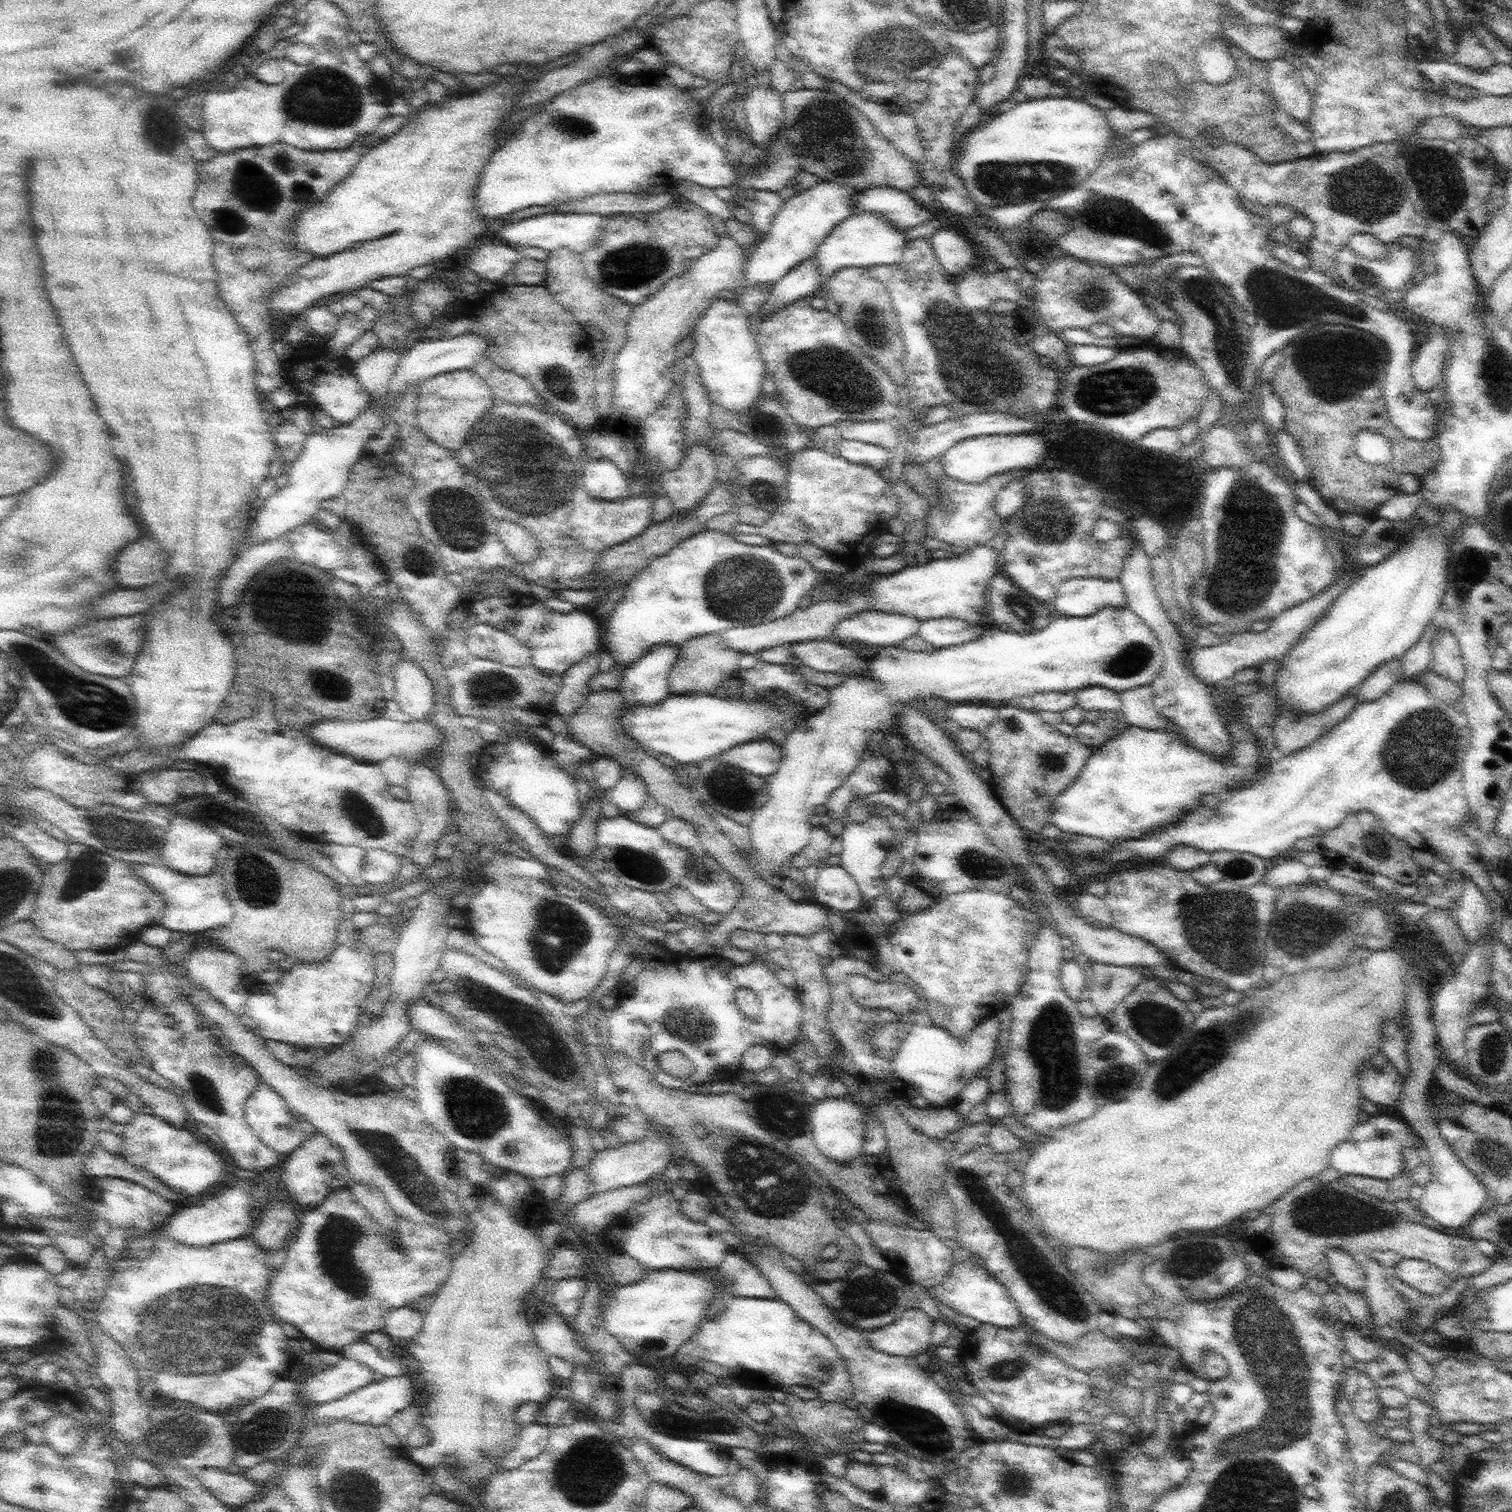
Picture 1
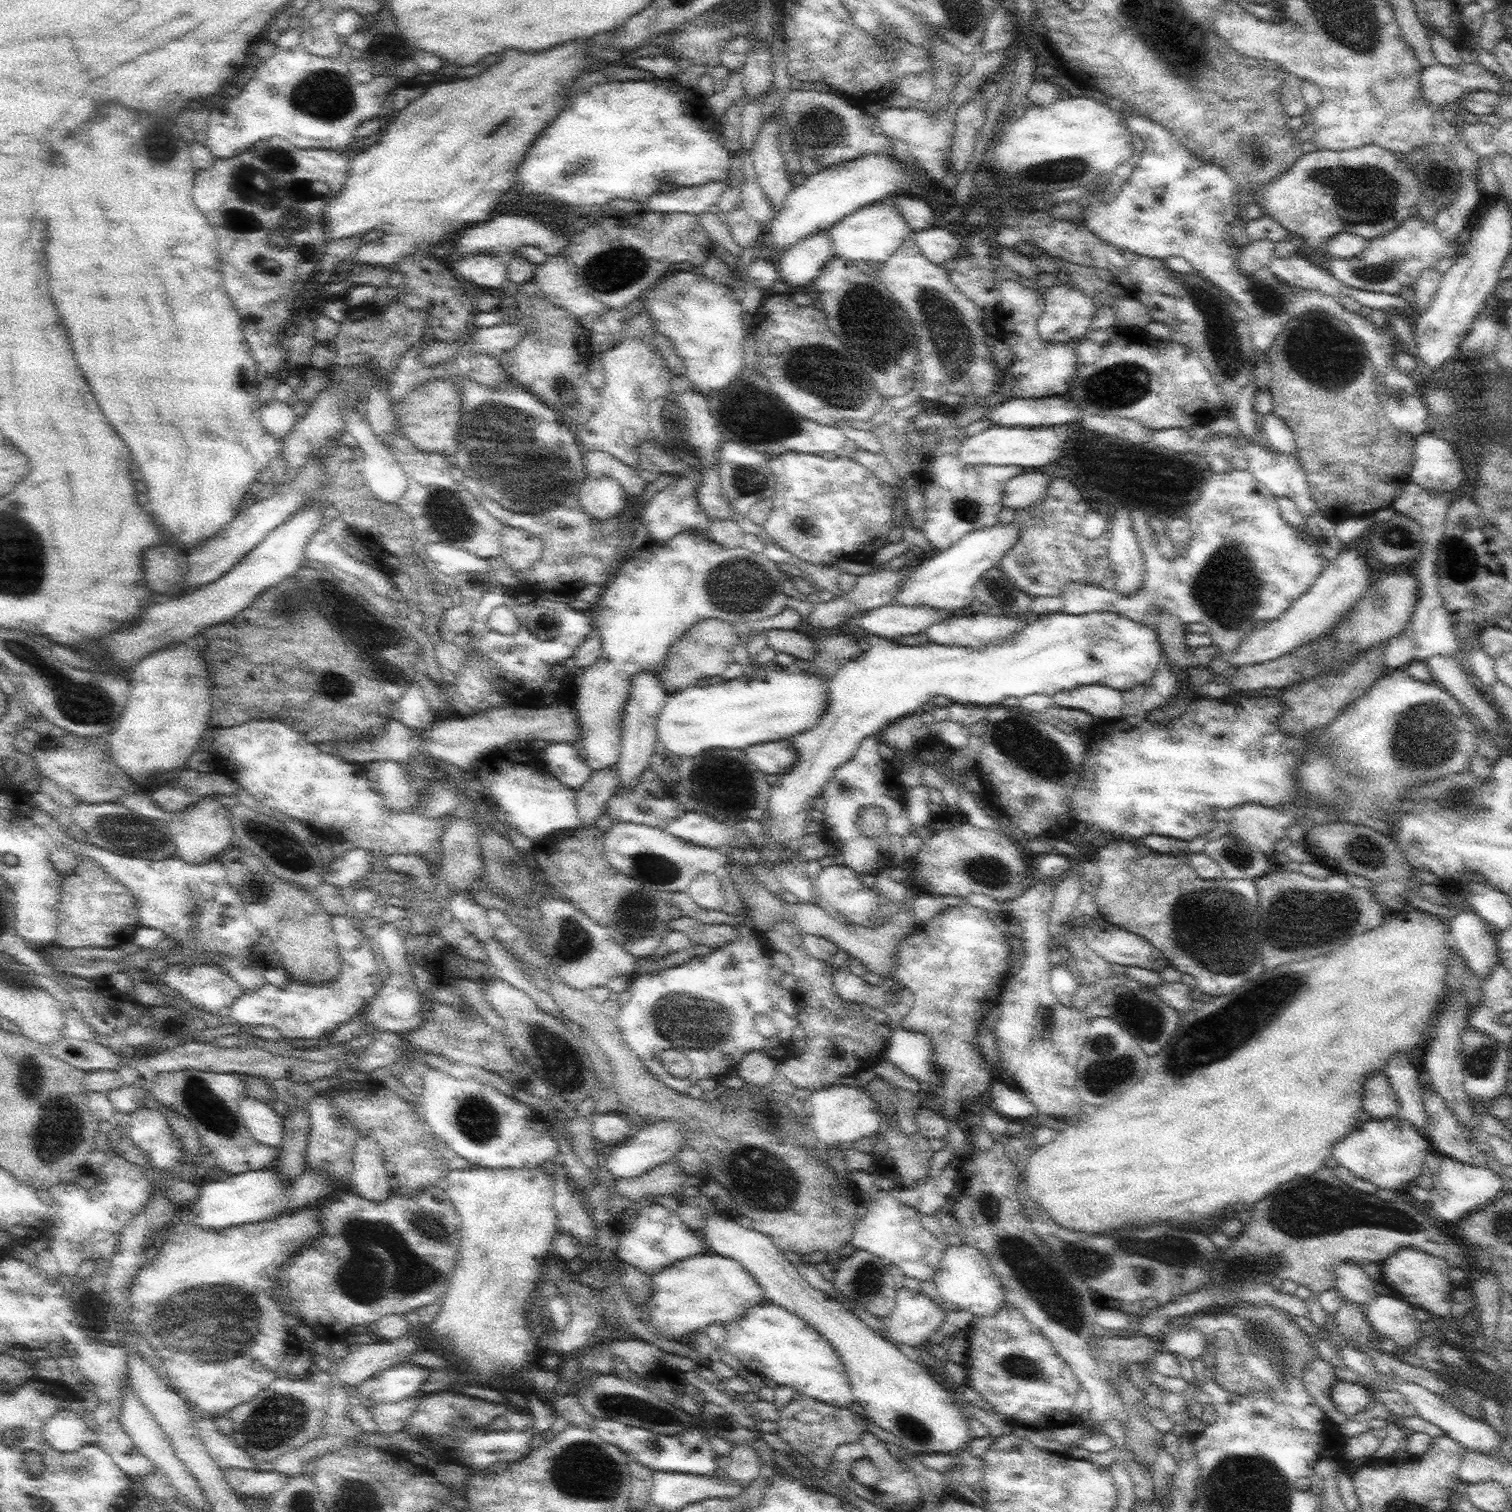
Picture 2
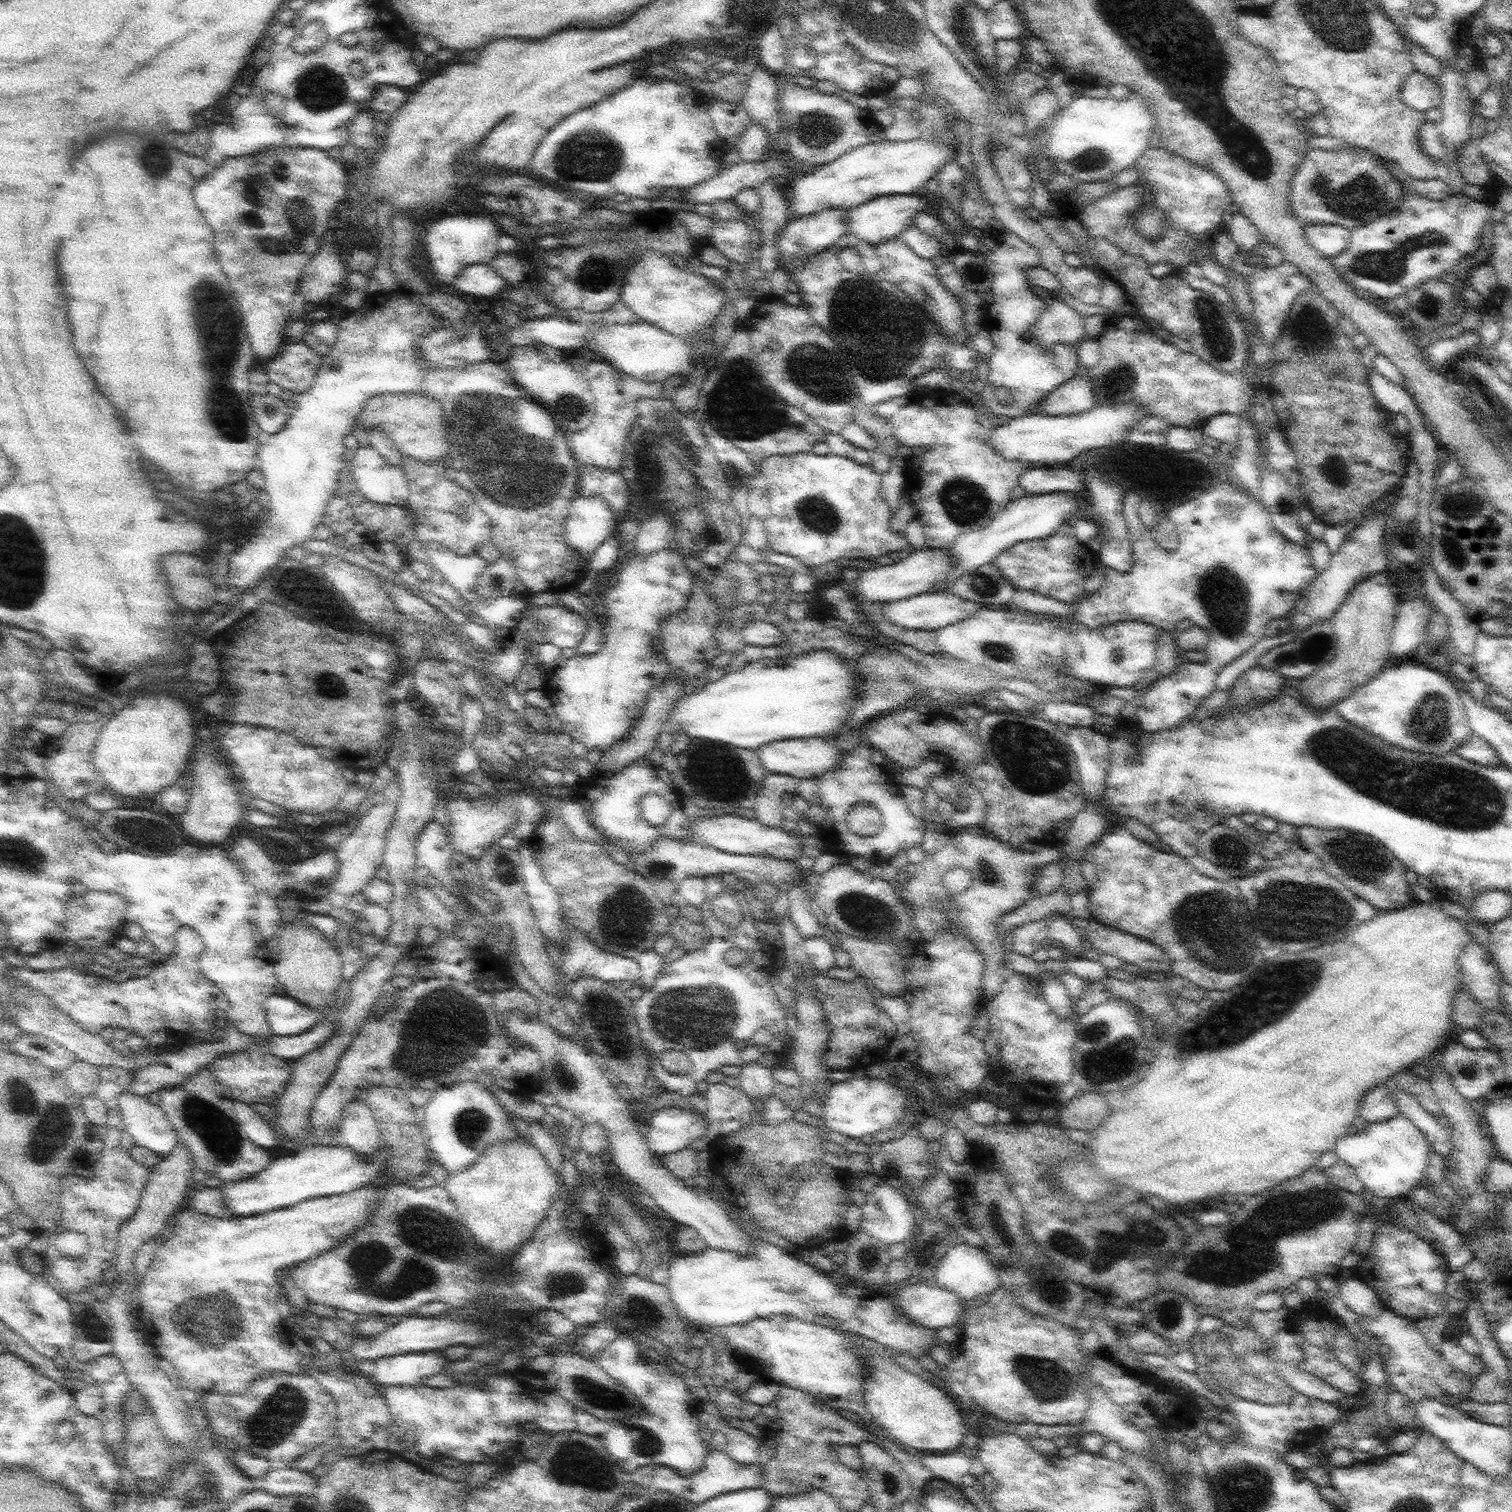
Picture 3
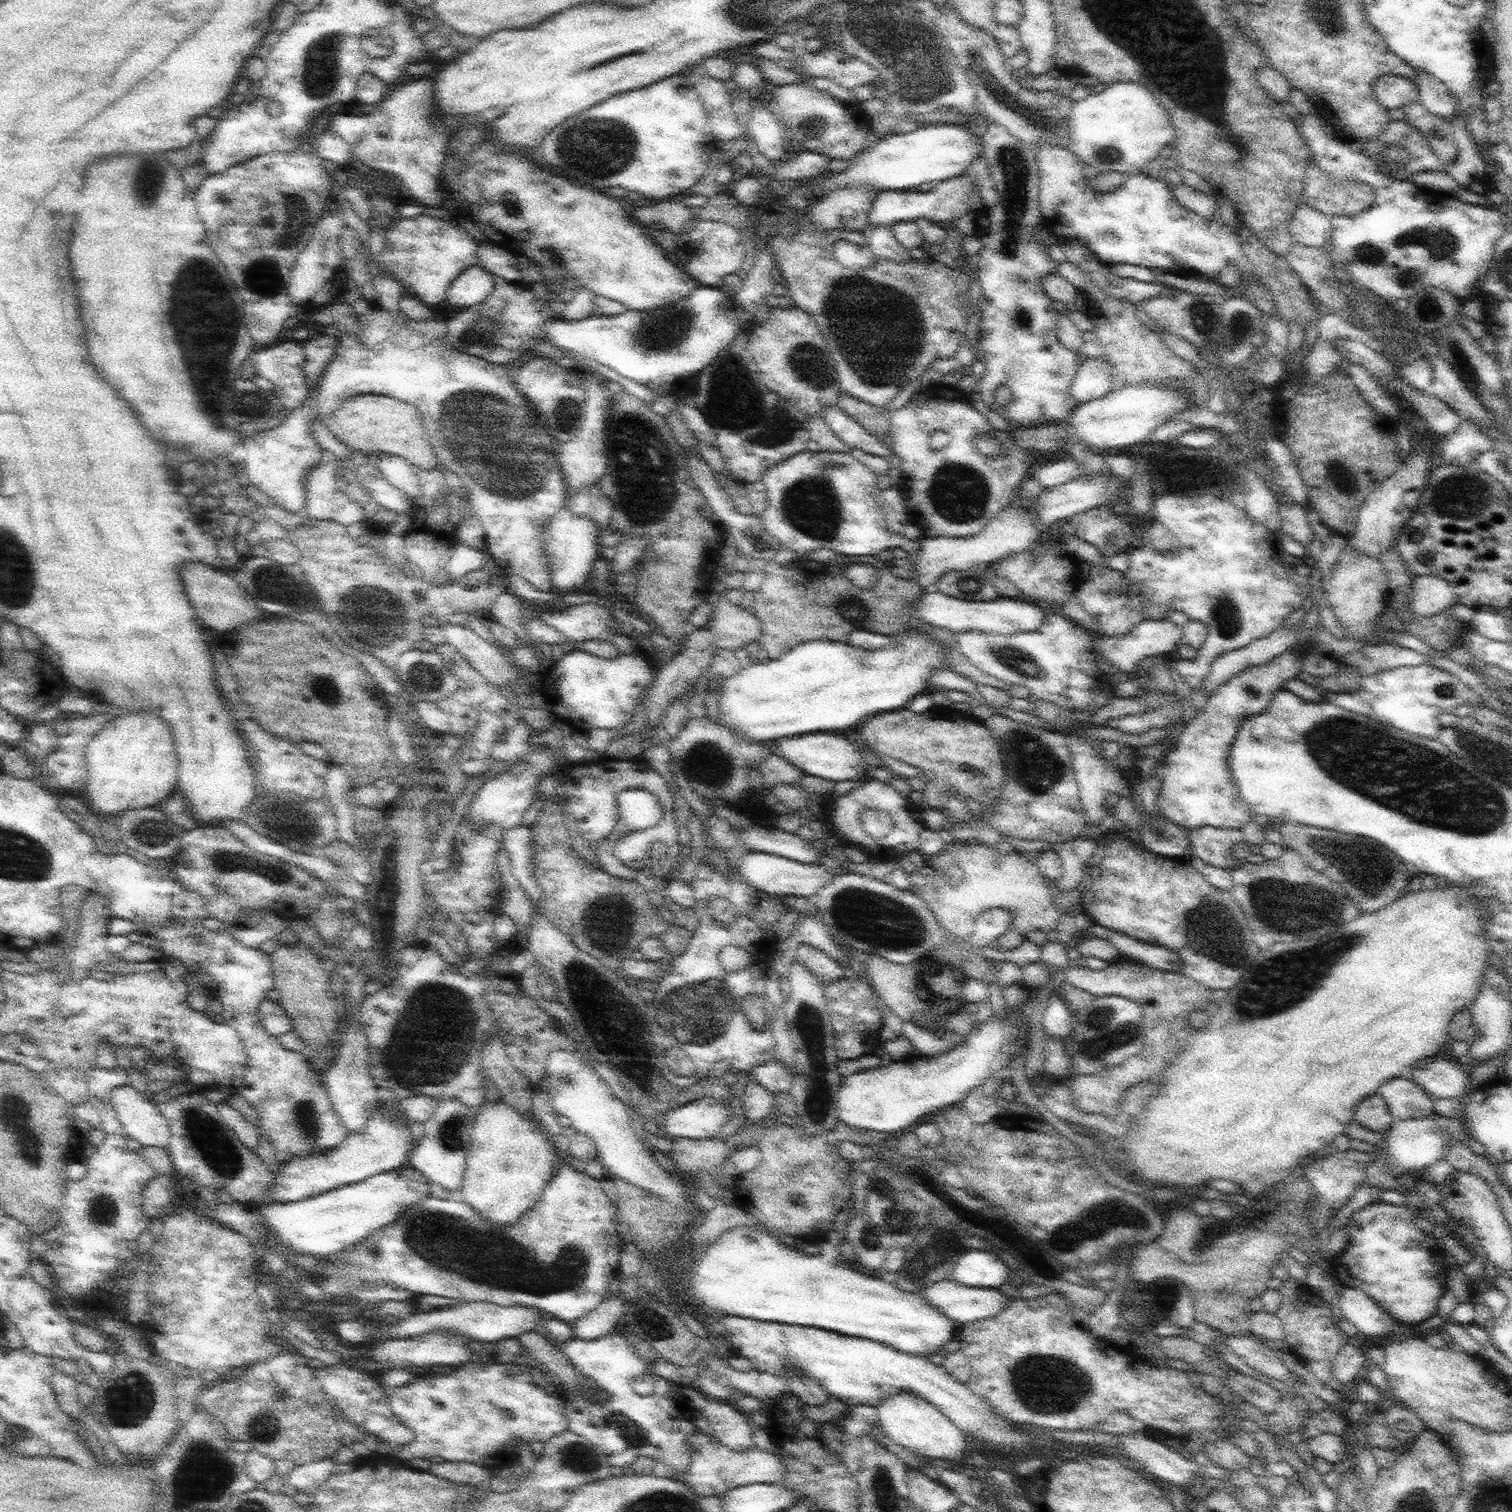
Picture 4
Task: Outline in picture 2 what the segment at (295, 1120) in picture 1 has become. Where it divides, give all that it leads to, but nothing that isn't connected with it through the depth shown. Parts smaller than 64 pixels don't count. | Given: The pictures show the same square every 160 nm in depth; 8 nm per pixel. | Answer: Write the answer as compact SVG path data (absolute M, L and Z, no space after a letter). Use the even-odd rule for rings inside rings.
M247 1096L240 1102L239 1111L257 1142L280 1148L284 1138L284 1116L277 1114L270 1102Z

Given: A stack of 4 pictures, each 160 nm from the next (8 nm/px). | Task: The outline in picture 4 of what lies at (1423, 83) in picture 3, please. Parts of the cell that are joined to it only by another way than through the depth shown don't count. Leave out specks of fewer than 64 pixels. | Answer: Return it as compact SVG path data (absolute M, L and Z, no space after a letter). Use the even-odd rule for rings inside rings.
M1398 75L1378 77L1373 84L1375 98L1388 109L1419 99L1419 86L1411 78Z

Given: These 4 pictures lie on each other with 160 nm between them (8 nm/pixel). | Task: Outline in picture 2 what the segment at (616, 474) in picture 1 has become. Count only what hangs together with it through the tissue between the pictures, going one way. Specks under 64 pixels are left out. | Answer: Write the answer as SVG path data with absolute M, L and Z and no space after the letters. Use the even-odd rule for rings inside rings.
M590 478L579 490L582 509L596 521L606 521L620 514L626 506L628 494L615 478Z

